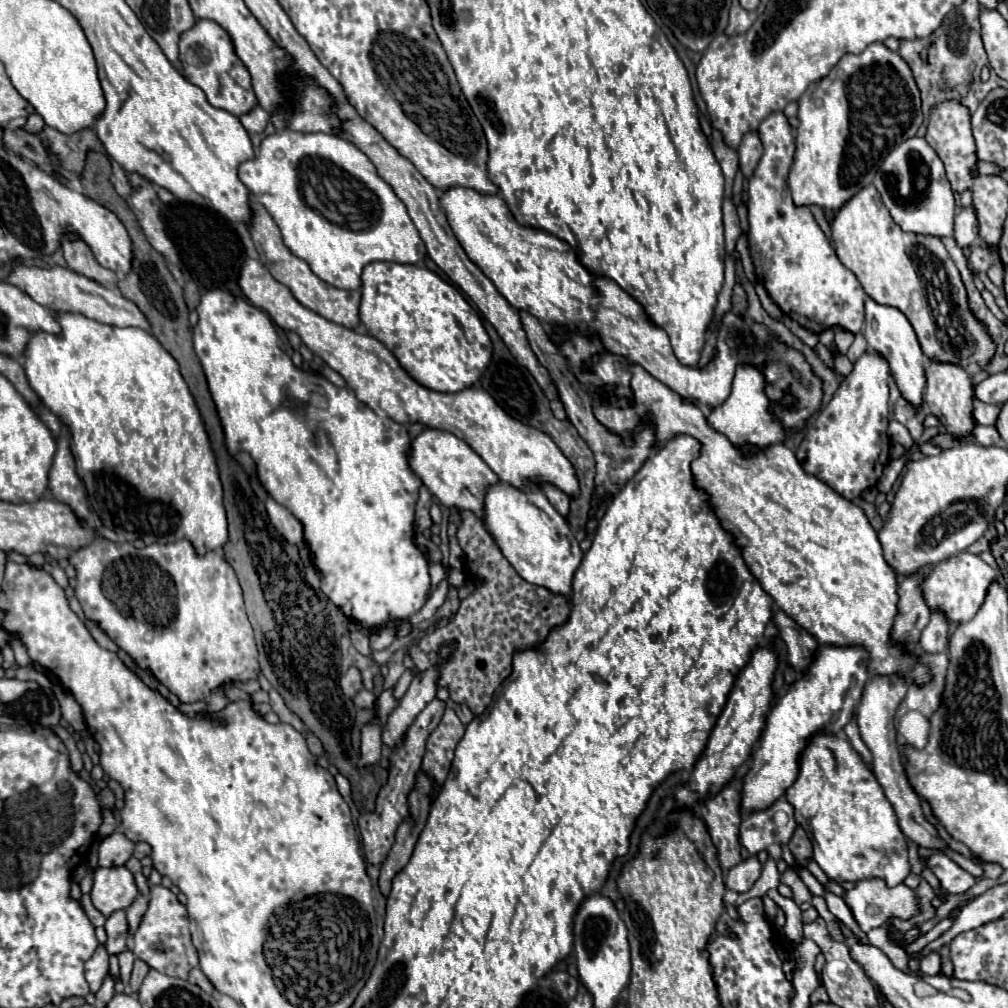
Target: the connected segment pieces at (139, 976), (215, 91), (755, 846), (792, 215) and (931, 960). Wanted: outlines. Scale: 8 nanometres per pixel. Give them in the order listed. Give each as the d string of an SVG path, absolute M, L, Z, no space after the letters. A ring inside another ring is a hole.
M140 958L134 962L134 970L132 970L132 978L130 978L130 988L132 992L138 992L142 980L146 978L146 974L150 972L150 966L146 962L140 962Z
M200 18L200 20L196 20L196 24L190 30L186 30L180 36L180 62L184 66L186 78L194 86L204 90L204 94L212 106L224 108L224 110L232 112L234 116L240 116L258 104L254 90L252 90L250 74L248 74L244 62L238 58L230 34L218 22Z
M780 798L766 810L756 810L748 818L742 818L738 840L740 840L740 846L744 846L754 856L754 854L766 850L772 842L786 844L790 840L788 836L792 836L794 828L796 828L794 808L784 798ZM778 810L784 810L788 814L786 826L774 824L774 814Z
M782 112L770 114L758 128L764 154L750 178L748 184L748 244L750 244L750 256L754 260L756 274L762 274L764 288L768 290L770 298L780 306L780 310L796 320L806 330L820 334L828 328L844 328L852 334L858 334L862 330L864 320L864 298L866 292L856 280L856 276L838 260L834 248L830 246L828 236L822 232L818 222L814 220L814 214L808 206L796 206L792 202L792 194L788 188L788 170L794 160L794 138L792 128Z
M930 952L926 958L922 958L920 962L920 972L922 974L940 974L940 954L938 952Z

